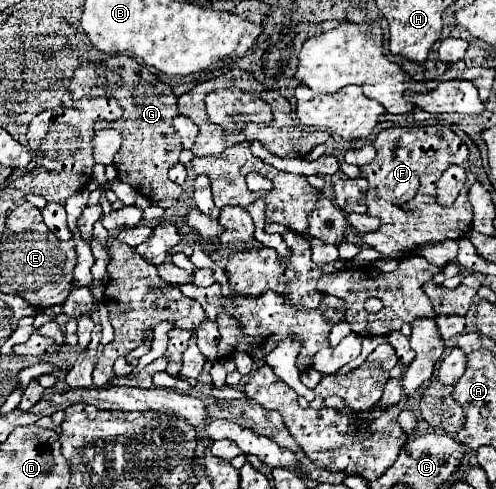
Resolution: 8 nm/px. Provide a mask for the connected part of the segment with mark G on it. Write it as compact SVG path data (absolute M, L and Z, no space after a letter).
M96 52L96 56L98 58L90 58L90 62L82 64L74 72L68 92L74 100L84 96L112 96L122 104L124 114L120 120L101 121L94 125L95 131L114 128L122 134L122 146L114 154L118 180L130 184L142 196L156 202L164 198L180 198L182 188L168 178L170 166L178 162L182 152L180 138L172 126L172 120L178 116L176 96L172 94L170 86L162 84L148 66L138 64L132 56L108 56L100 52Z

